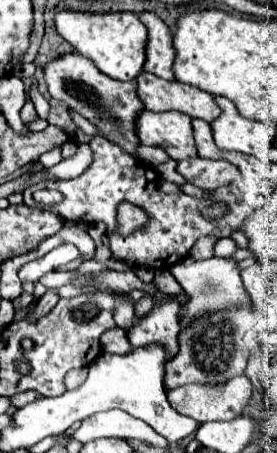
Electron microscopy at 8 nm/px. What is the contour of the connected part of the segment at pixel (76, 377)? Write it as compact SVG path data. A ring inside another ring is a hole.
M86 367L74 369L74 371L70 371L70 373L66 375L66 387L68 387L68 389L80 387L84 381L86 381Z

